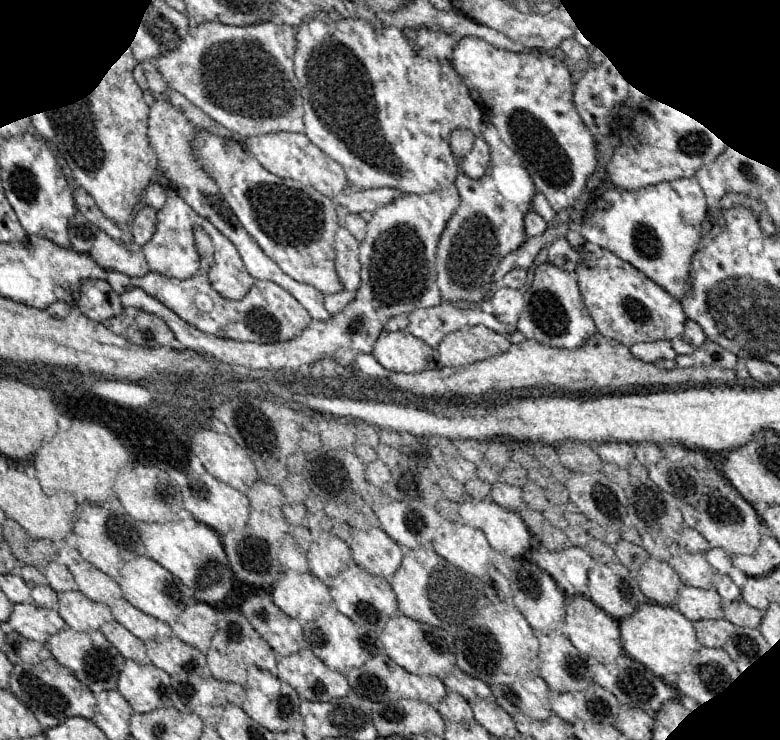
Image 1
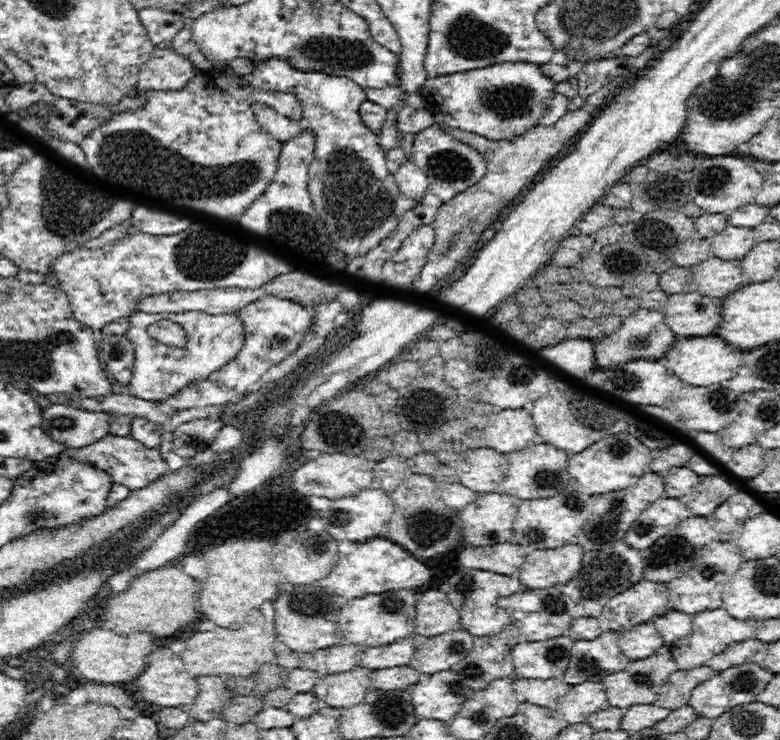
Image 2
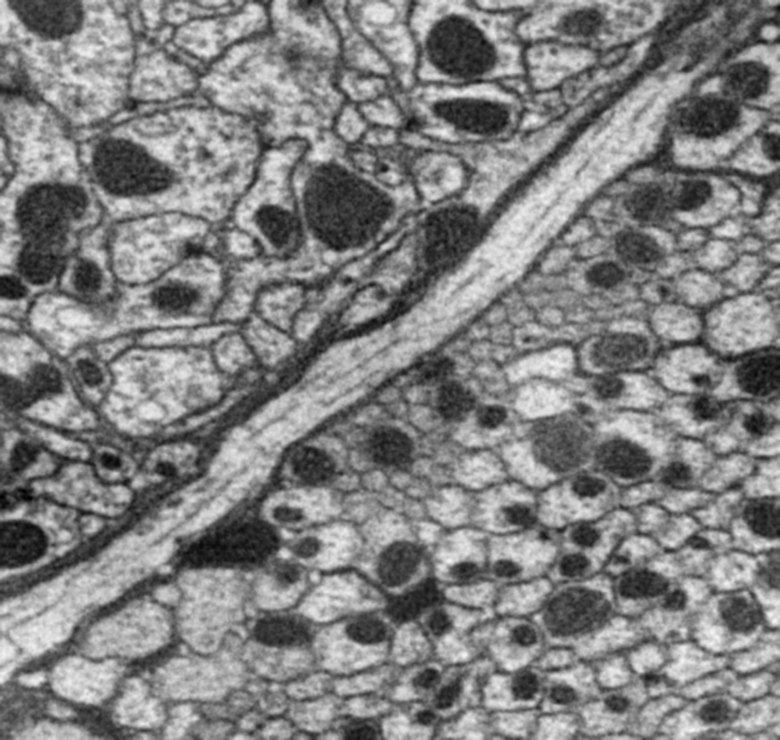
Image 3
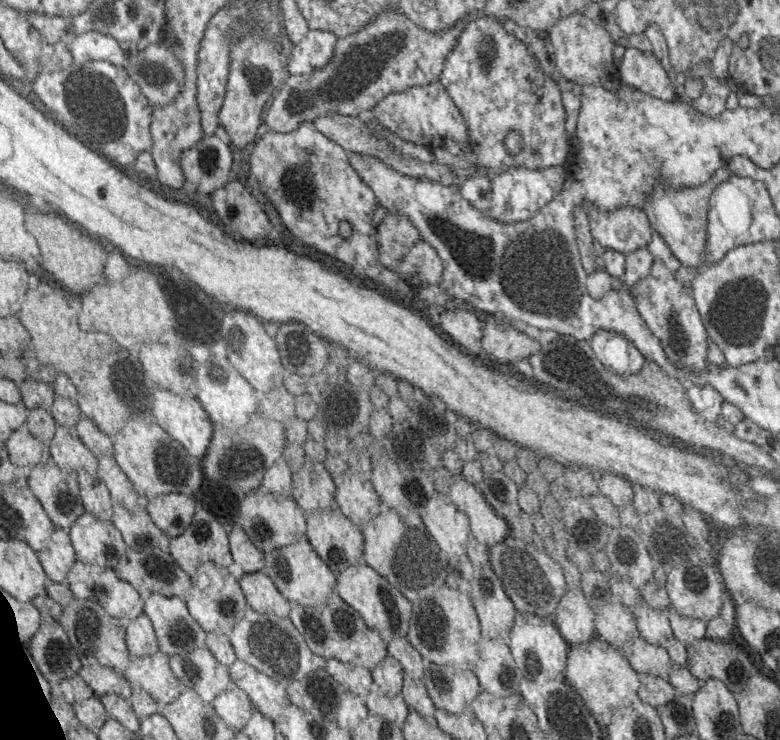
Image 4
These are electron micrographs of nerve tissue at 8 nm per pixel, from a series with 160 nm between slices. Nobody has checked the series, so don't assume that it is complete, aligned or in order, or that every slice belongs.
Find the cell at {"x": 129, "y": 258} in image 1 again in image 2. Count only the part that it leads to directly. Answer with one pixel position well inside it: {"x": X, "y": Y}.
{"x": 73, "y": 428}

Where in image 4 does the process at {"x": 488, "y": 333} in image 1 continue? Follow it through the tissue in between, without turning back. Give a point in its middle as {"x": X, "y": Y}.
{"x": 507, "y": 344}

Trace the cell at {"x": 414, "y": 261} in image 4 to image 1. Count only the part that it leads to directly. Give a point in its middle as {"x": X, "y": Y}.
{"x": 347, "y": 263}

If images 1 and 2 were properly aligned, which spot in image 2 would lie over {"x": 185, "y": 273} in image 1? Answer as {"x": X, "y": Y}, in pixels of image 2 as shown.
{"x": 179, "y": 371}

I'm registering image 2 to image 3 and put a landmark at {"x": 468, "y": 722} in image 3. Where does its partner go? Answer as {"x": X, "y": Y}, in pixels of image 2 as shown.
{"x": 497, "y": 691}

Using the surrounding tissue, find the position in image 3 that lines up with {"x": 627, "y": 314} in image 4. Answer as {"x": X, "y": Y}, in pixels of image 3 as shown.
{"x": 420, "y": 148}

